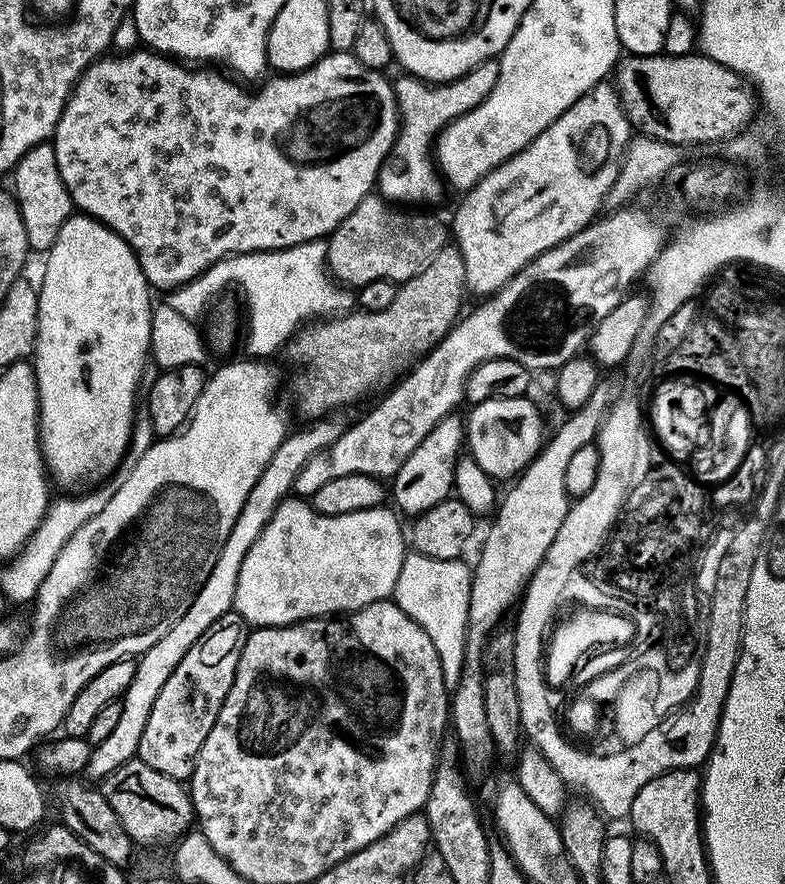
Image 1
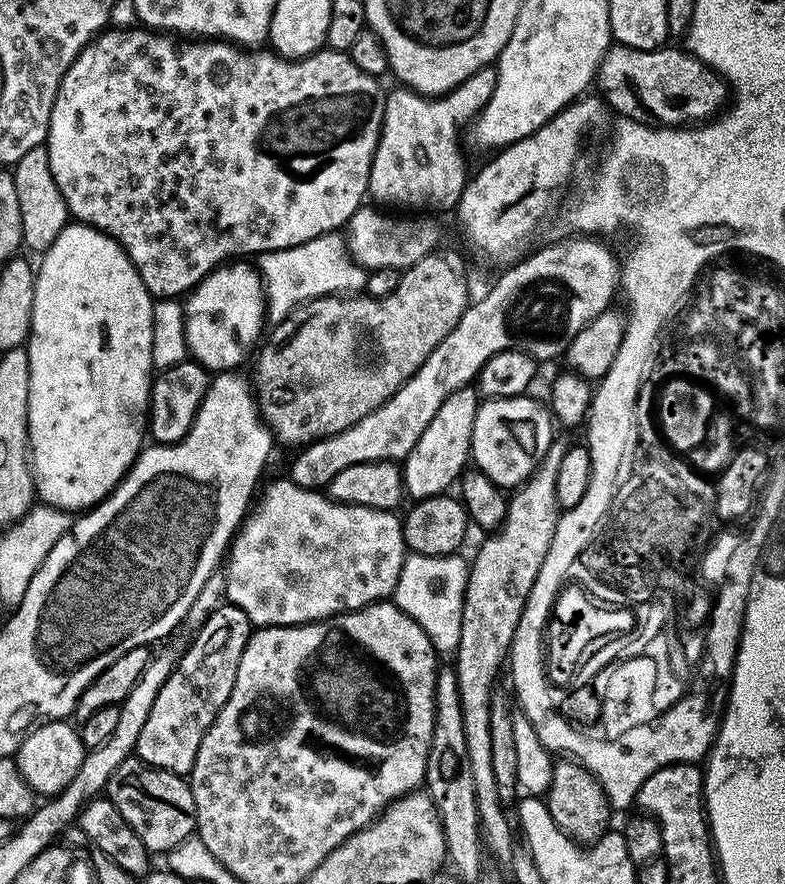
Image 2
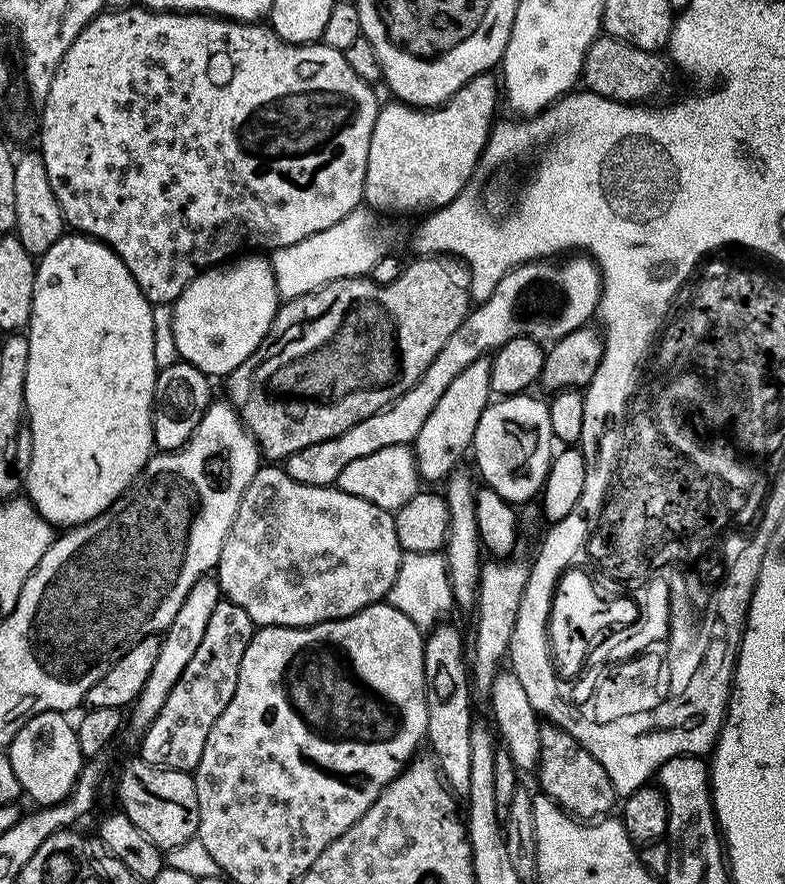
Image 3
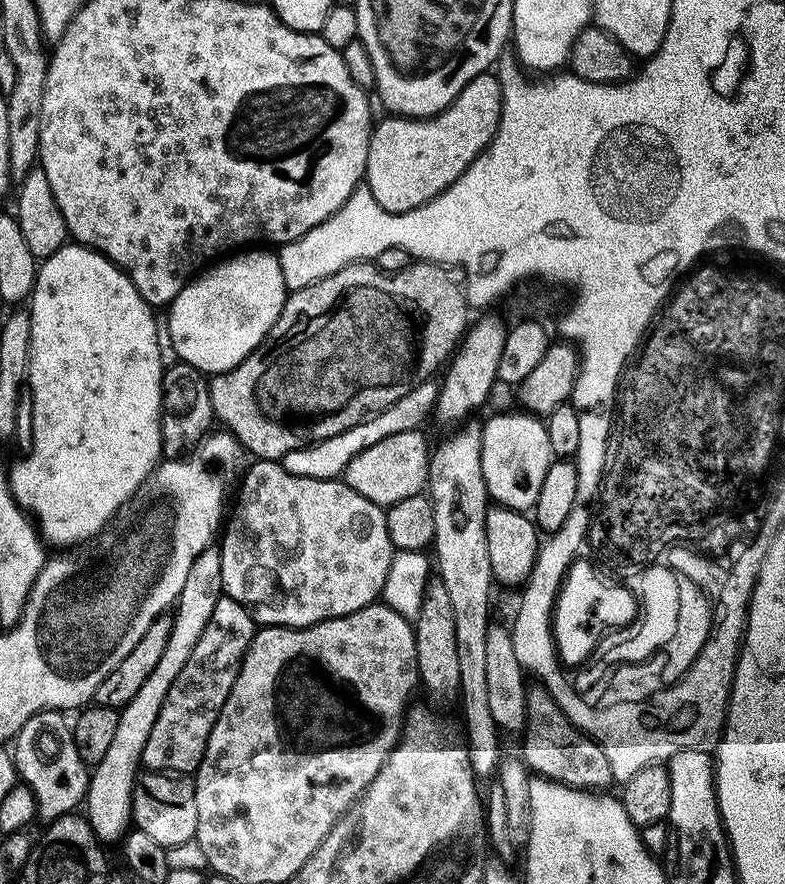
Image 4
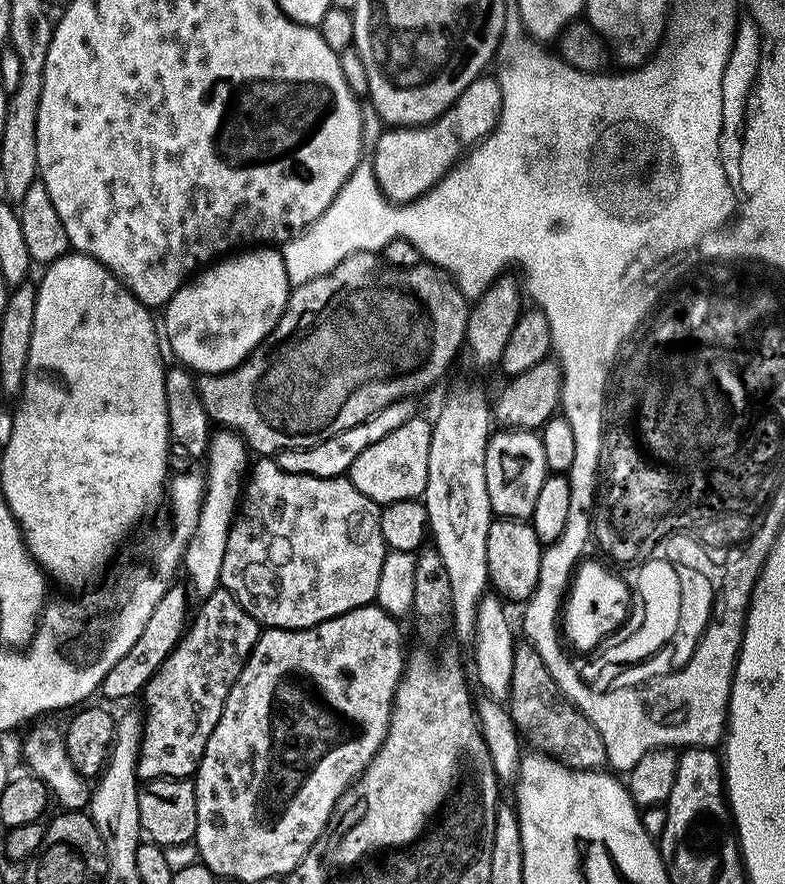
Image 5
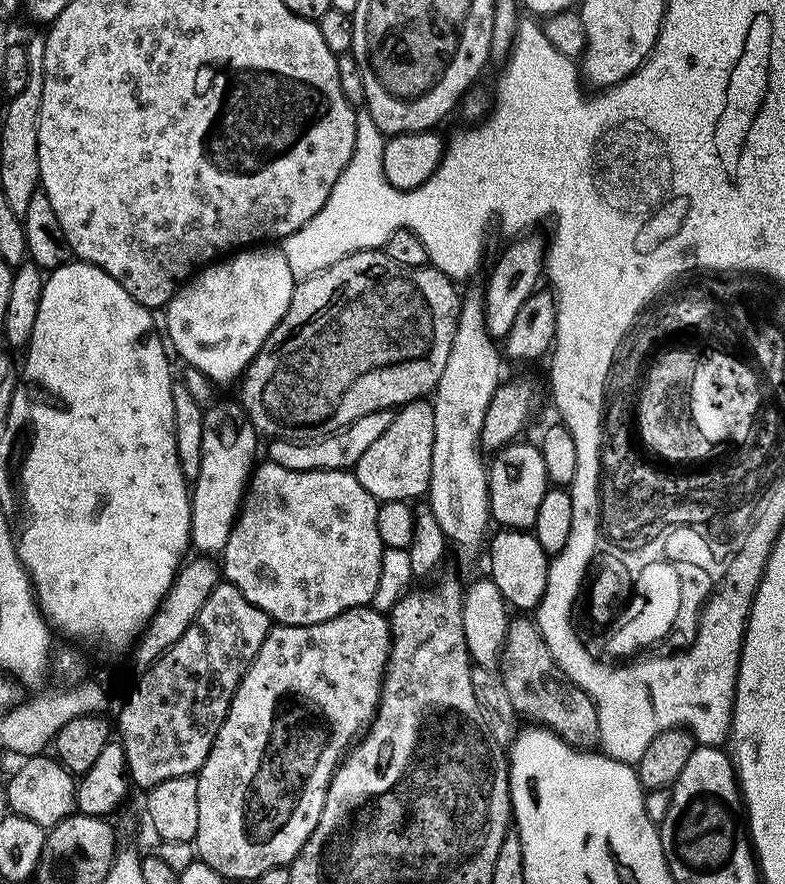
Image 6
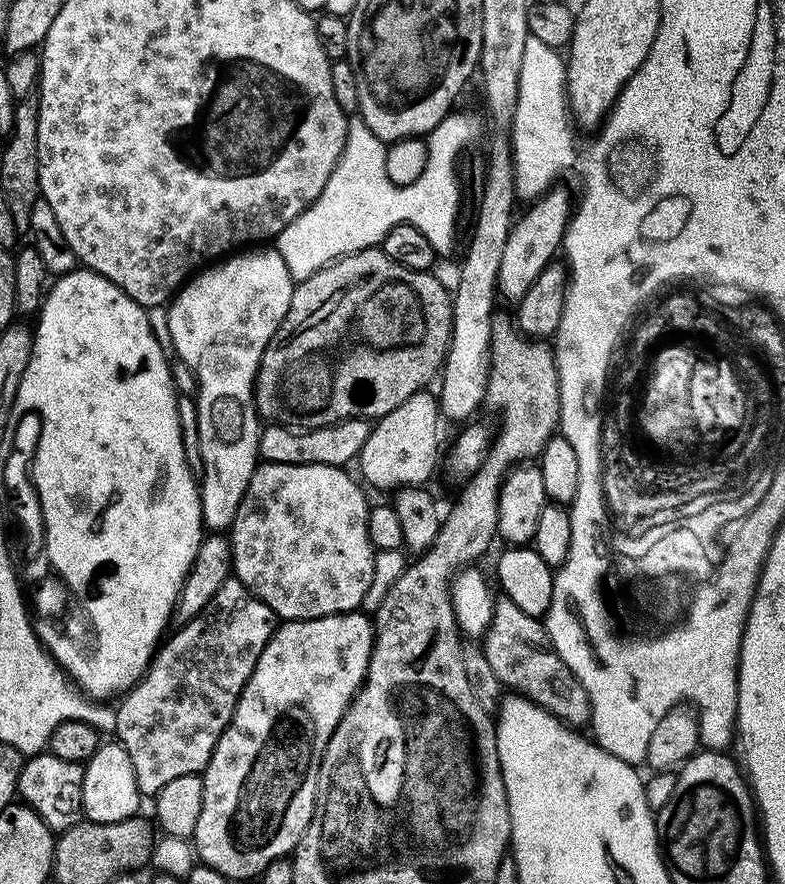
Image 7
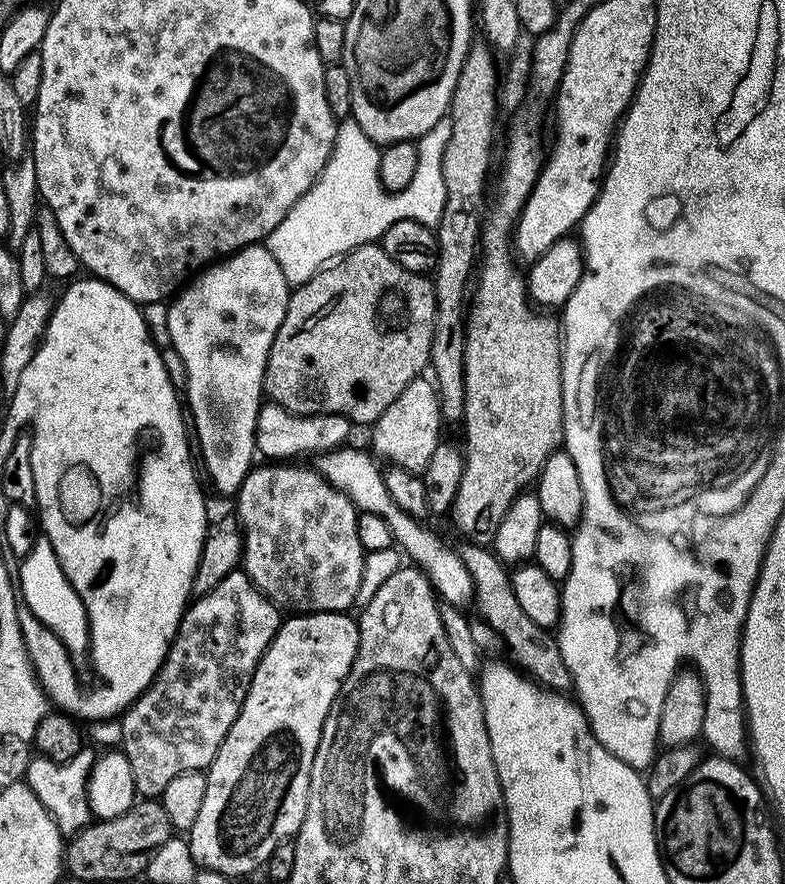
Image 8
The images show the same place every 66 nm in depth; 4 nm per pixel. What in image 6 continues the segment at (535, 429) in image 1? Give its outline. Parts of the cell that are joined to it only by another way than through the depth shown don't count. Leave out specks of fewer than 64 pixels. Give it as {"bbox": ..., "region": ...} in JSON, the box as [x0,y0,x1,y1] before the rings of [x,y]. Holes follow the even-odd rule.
{"bbox":[488,442,550,529],"region":[[[513,442],[505,445],[491,457],[488,470],[488,510],[493,521],[500,523],[501,529],[535,529],[538,505],[547,494],[550,481],[546,474],[546,462],[539,447],[533,444]]]}

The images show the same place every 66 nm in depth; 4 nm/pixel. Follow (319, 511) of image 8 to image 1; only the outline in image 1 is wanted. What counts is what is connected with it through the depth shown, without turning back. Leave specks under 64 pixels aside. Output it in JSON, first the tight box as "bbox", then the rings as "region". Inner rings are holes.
{"bbox":[234,498,406,629],"region":[[[289,498],[284,500],[274,510],[270,522],[266,522],[262,534],[258,534],[258,538],[250,546],[250,550],[246,550],[246,558],[242,558],[242,570],[238,570],[238,586],[234,590],[234,610],[243,618],[244,623],[253,629],[284,628],[287,624],[299,624],[302,620],[314,620],[327,618],[333,614],[356,612],[359,608],[365,608],[379,600],[389,599],[395,593],[398,574],[402,571],[402,562],[406,555],[406,532],[405,529],[404,532],[400,529],[399,519],[401,520],[401,517],[388,506],[370,510],[354,510],[350,514],[321,516],[307,499]]]}

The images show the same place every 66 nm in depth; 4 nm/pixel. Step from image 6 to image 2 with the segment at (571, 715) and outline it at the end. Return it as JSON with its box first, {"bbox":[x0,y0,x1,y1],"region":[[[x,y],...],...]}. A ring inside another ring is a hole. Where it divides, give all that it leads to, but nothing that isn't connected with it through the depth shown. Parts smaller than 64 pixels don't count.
{"bbox":[546,759,614,846],"region":[[[557,759],[552,765],[552,781],[546,793],[546,803],[550,818],[561,828],[571,840],[581,846],[591,846],[604,837],[609,831],[614,815],[614,809],[608,802],[608,795],[602,786],[584,768],[583,764],[575,759]]]}

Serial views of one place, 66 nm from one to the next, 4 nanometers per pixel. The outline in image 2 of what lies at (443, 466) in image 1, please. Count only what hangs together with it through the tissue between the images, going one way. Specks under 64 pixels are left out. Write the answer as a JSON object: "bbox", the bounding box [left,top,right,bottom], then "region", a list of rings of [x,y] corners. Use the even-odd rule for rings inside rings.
{"bbox":[402,386,481,501],"region":[[[465,386],[450,394],[450,398],[438,406],[438,414],[430,418],[430,426],[422,430],[422,438],[414,442],[414,450],[410,450],[410,454],[402,461],[404,491],[409,497],[412,496],[413,501],[445,495],[451,489],[448,487],[452,483],[453,487],[465,475],[472,454],[474,418],[481,403],[477,389]]]}

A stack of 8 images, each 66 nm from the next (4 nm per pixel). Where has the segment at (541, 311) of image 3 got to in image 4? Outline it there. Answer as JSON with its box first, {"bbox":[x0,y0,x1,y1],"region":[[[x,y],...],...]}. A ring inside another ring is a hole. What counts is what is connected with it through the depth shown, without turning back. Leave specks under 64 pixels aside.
{"bbox":[283,379,440,480],"region":[[[435,379],[423,380],[410,394],[402,394],[398,402],[389,408],[383,408],[375,416],[369,416],[358,426],[350,426],[350,430],[342,430],[342,434],[334,434],[334,438],[326,438],[317,444],[307,444],[305,448],[290,450],[283,458],[285,470],[298,478],[318,478],[319,480],[334,480],[343,477],[348,469],[348,463],[366,446],[374,446],[374,442],[382,442],[382,438],[390,438],[392,434],[402,434],[406,430],[417,430],[427,416],[433,415],[436,406],[436,395],[440,393],[440,385]]]}

